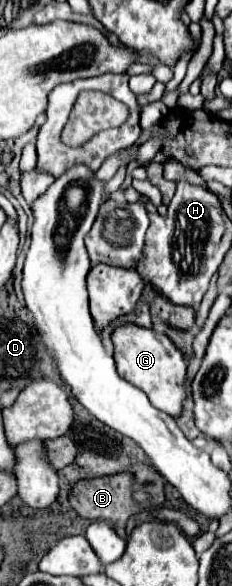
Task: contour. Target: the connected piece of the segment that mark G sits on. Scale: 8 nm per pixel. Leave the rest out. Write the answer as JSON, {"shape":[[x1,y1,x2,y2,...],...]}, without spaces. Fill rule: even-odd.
{"shape":[[120,324,112,332,114,344,114,360,122,378,130,384,136,384,146,392,150,404,170,416,178,416,182,412,182,400,186,398,186,360,184,354,176,348,172,340,162,330,142,328,138,324]]}

